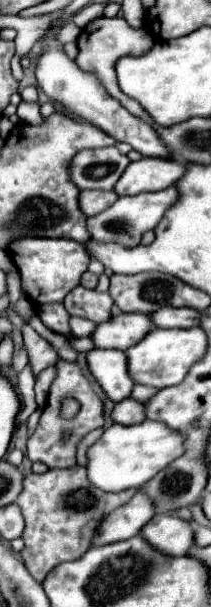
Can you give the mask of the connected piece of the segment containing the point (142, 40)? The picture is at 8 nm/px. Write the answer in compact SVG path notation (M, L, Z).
M99 17L99 19L91 21L91 23L81 31L81 35L79 35L79 39L77 39L79 53L77 53L77 57L75 57L75 63L77 63L77 67L79 67L81 71L93 73L93 75L101 81L101 85L105 87L105 91L107 91L113 99L117 99L129 113L133 113L133 115L137 115L137 117L141 117L141 119L145 119L145 121L151 123L149 115L145 115L145 111L141 109L141 105L121 93L121 89L119 89L119 85L117 85L117 77L115 77L115 61L117 61L117 57L121 57L121 55L125 55L125 53L141 55L141 53L149 51L149 47L153 47L153 43L155 43L153 37L149 37L145 29L131 29L123 17L113 17L113 19Z

